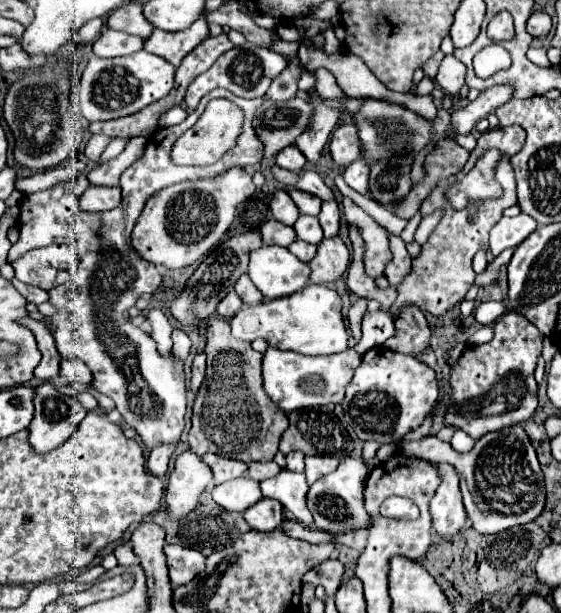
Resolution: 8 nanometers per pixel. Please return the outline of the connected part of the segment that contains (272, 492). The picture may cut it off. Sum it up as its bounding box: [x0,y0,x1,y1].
[260,468,313,522]

